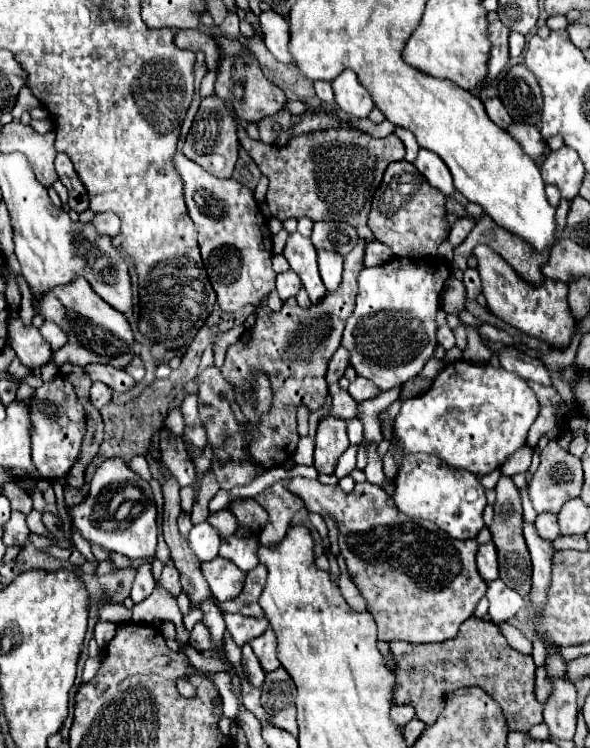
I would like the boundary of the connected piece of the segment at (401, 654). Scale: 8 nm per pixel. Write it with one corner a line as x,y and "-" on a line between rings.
470,617
462,623
458,637
432,645
410,645
406,641
392,641
390,651
396,657
396,687
394,703
414,705
416,717
432,725
432,697
444,697
448,691
460,687
482,687
504,709
510,731
528,731
542,723
542,705
534,699
534,661
530,655
514,651
492,621

